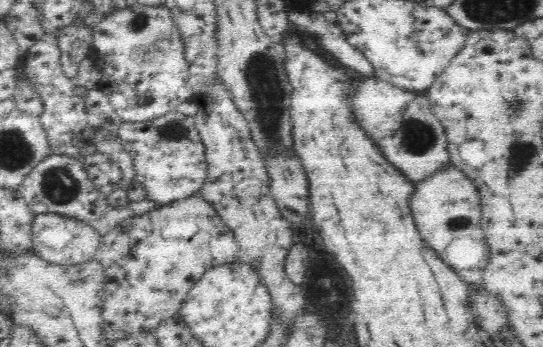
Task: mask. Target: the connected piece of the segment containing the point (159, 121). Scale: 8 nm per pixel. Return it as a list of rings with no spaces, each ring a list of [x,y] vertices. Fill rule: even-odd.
[[[171,112],[149,122],[123,122],[117,137],[133,157],[135,181],[145,189],[147,200],[166,205],[194,195],[203,186],[208,171],[205,145],[191,116]]]

